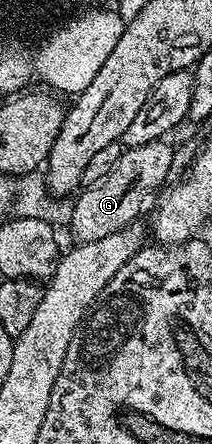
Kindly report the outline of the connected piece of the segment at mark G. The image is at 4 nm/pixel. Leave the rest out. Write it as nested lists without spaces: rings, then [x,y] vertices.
[[[164,139],[141,143],[141,147],[124,148],[121,159],[117,159],[117,167],[113,167],[113,171],[109,171],[105,179],[86,186],[74,198],[69,230],[71,229],[76,242],[105,239],[105,235],[124,232],[130,226],[127,225],[130,221],[135,221],[142,215],[143,208],[147,204],[150,206],[156,194],[164,188],[163,180],[171,177],[176,146],[169,142],[170,140]]]

